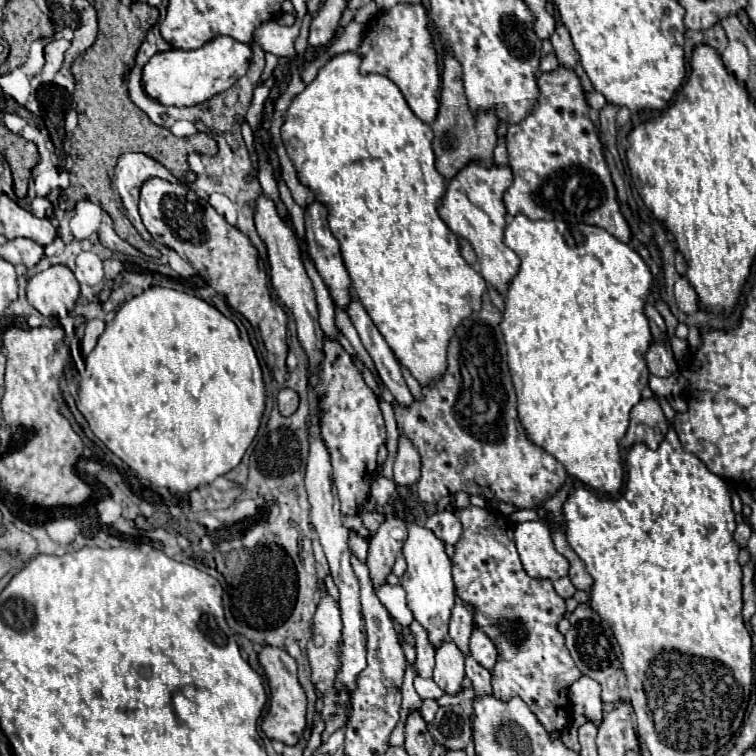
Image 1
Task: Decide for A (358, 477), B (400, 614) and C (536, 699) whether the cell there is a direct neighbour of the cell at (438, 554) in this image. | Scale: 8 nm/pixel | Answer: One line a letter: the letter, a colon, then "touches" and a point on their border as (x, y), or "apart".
A: apart
B: touches (406, 600)
C: touches (453, 579)

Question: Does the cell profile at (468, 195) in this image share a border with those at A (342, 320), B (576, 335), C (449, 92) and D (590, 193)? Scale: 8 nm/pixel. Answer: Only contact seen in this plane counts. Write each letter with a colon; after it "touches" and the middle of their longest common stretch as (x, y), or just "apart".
A: apart
B: touches (514, 252)
C: touches (467, 165)
D: touches (507, 189)

